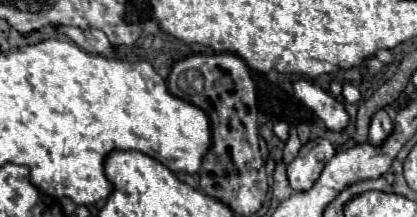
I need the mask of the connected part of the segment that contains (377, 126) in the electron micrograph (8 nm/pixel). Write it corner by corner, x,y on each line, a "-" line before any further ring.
379,109
373,117
371,117
371,129
369,129
369,141
379,145
383,143
383,139
387,139
387,135
393,131
393,121
387,115
385,109

